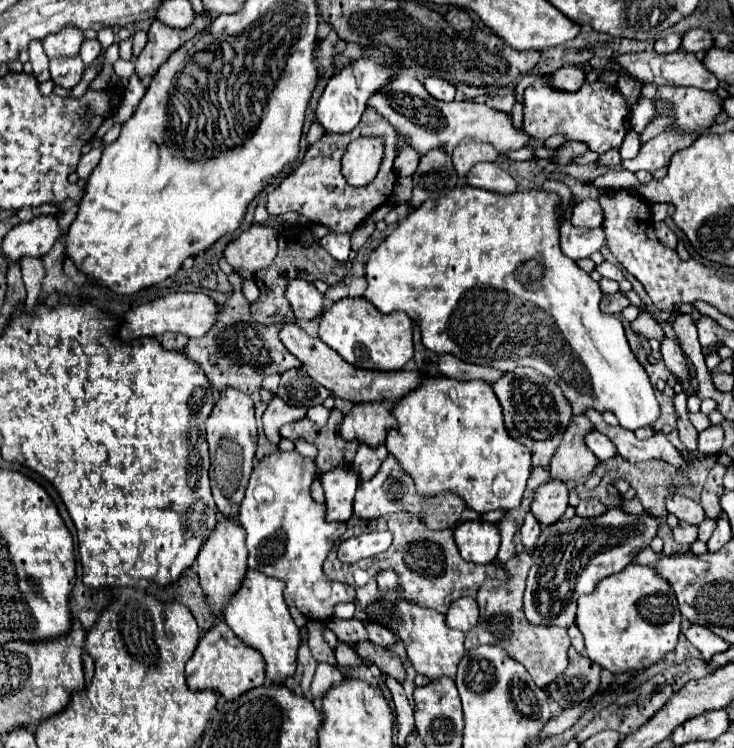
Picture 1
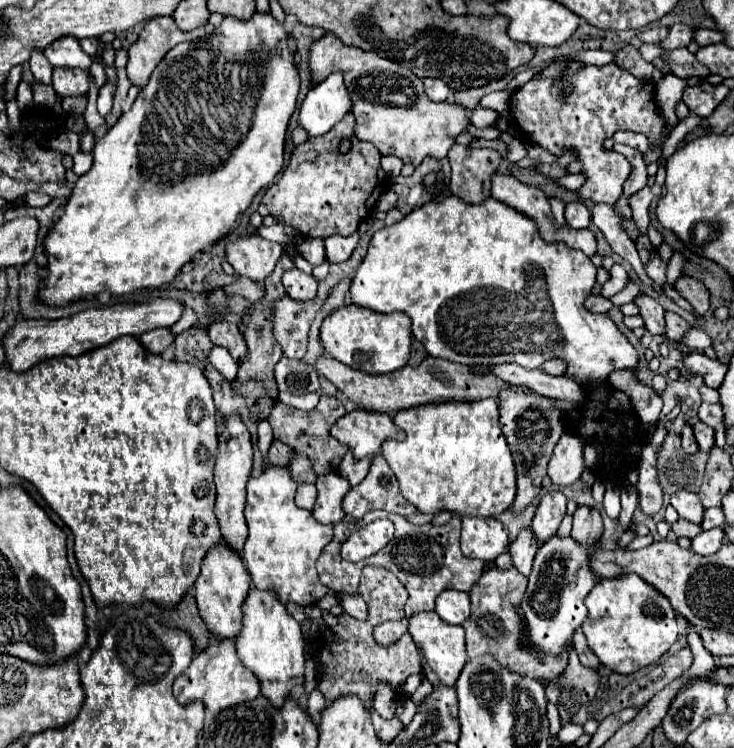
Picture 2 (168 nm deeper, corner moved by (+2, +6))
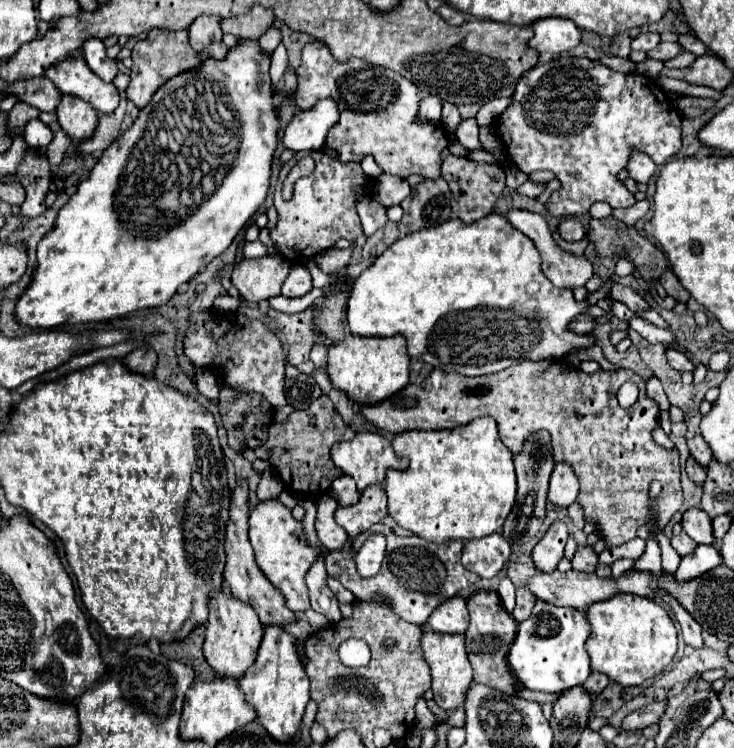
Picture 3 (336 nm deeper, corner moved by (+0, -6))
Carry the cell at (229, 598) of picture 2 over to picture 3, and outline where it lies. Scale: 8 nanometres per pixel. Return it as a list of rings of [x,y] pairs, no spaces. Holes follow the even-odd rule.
[[[226,590],[212,592],[210,616],[206,624],[204,658],[220,678],[240,680],[246,674],[246,670],[254,664],[262,636],[264,636],[264,626],[260,624],[260,618],[256,616],[256,612],[248,608],[248,604],[236,602],[236,598],[230,596]]]

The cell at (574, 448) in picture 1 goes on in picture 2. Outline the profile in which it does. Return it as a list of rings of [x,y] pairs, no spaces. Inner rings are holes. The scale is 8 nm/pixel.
[[[564,432],[548,464],[548,476],[558,486],[574,484],[584,472],[584,442],[580,436]]]

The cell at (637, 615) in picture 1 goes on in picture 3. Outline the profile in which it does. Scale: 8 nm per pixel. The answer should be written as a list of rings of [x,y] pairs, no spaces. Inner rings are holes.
[[[616,594],[608,600],[590,604],[586,618],[592,628],[586,640],[592,670],[604,672],[610,680],[622,686],[638,686],[660,674],[676,654],[676,628],[668,612],[652,598]]]

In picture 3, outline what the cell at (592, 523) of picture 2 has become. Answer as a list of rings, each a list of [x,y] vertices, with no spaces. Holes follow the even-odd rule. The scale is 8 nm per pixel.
[[[578,546],[576,554],[572,558],[572,570],[576,572],[594,572],[598,566],[598,556],[590,546]]]

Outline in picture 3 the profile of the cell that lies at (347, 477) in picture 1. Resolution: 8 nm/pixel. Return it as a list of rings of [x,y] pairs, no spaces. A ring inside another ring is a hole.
[[[328,494],[320,496],[318,500],[318,516],[316,516],[316,532],[318,540],[322,542],[324,550],[340,550],[348,538],[344,528],[340,528],[334,520],[334,510],[338,508],[336,500],[332,500]]]

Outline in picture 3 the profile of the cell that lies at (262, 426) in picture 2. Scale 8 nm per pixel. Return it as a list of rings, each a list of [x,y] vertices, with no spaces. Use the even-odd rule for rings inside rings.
[[[266,470],[262,474],[262,480],[258,484],[258,500],[264,502],[264,500],[272,500],[272,498],[278,498],[278,494],[282,492],[282,484],[280,484],[280,478],[272,472],[272,470]]]

